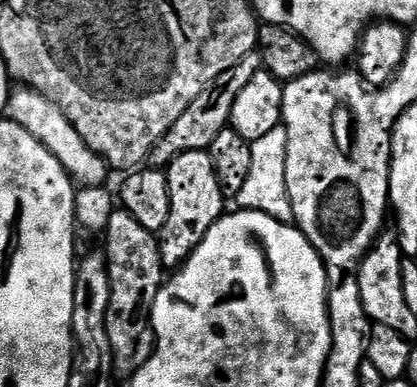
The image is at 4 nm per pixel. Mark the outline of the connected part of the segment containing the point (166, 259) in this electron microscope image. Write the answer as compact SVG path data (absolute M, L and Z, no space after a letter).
M191 150L183 152L167 167L169 191L171 192L171 214L167 224L163 224L159 235L161 261L166 267L180 267L181 263L193 254L193 249L201 243L221 215L226 213L227 196L219 188L215 176L215 164L211 164L208 150Z

